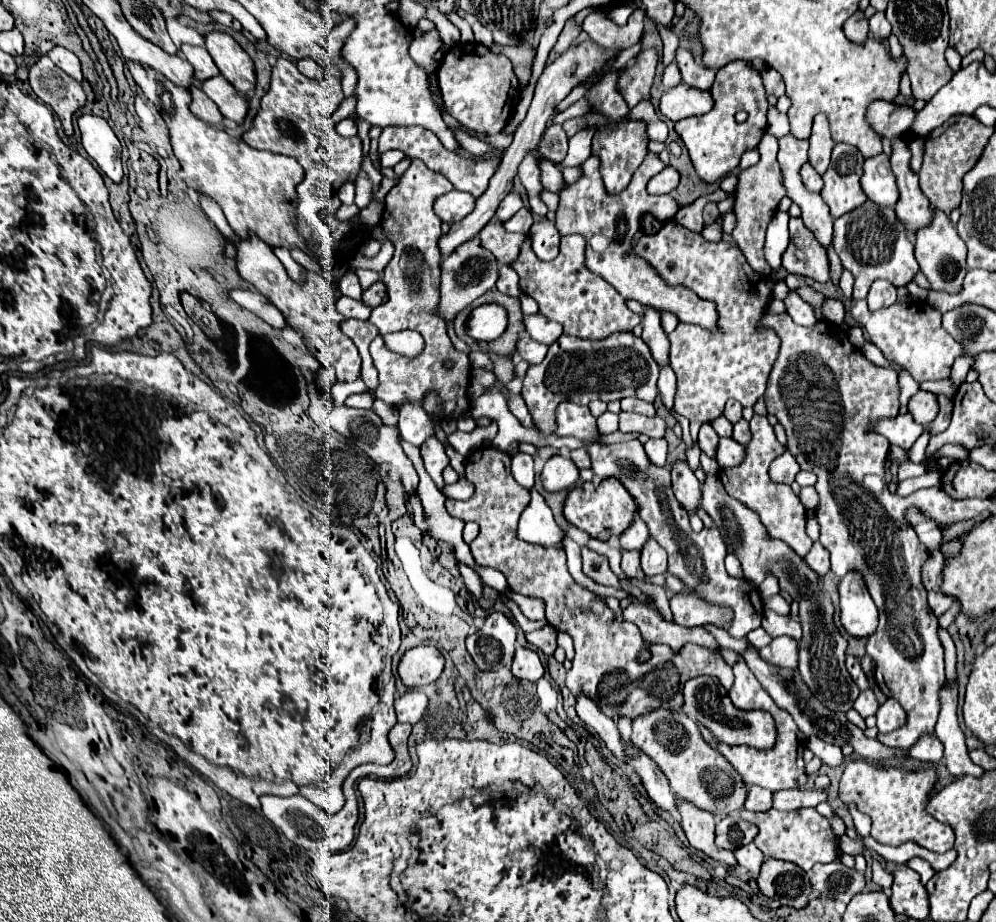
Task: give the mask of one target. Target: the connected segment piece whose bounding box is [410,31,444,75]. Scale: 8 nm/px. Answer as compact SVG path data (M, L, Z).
M428 31L424 37L412 41L412 45L410 45L410 57L412 57L414 61L422 61L424 71L430 75L428 65L430 65L430 67L434 65L434 63L432 63L432 55L434 55L436 51L440 51L440 49L444 49L444 47L442 47L442 39L440 39L438 31Z

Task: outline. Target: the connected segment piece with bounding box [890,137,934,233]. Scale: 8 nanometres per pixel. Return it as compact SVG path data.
M896 137L894 143L892 143L892 155L890 155L890 167L892 167L892 173L896 175L896 183L898 183L898 191L900 191L900 199L896 203L896 215L906 225L906 231L916 233L916 229L922 229L924 225L932 223L934 207L930 205L926 195L918 187L918 175L912 173L912 167L908 165L910 157L912 155L908 153L908 143L902 137Z

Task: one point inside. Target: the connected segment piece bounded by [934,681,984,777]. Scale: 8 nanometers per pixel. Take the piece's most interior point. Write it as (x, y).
(956, 758)

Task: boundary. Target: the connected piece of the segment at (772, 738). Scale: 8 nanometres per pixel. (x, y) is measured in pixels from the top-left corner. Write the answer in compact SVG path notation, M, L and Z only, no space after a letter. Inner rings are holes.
M696 677L684 685L684 711L688 717L710 729L714 737L726 745L772 749L772 745L776 743L776 725L772 721L772 715L768 711L736 709L728 697L728 691L716 681L716 677Z

